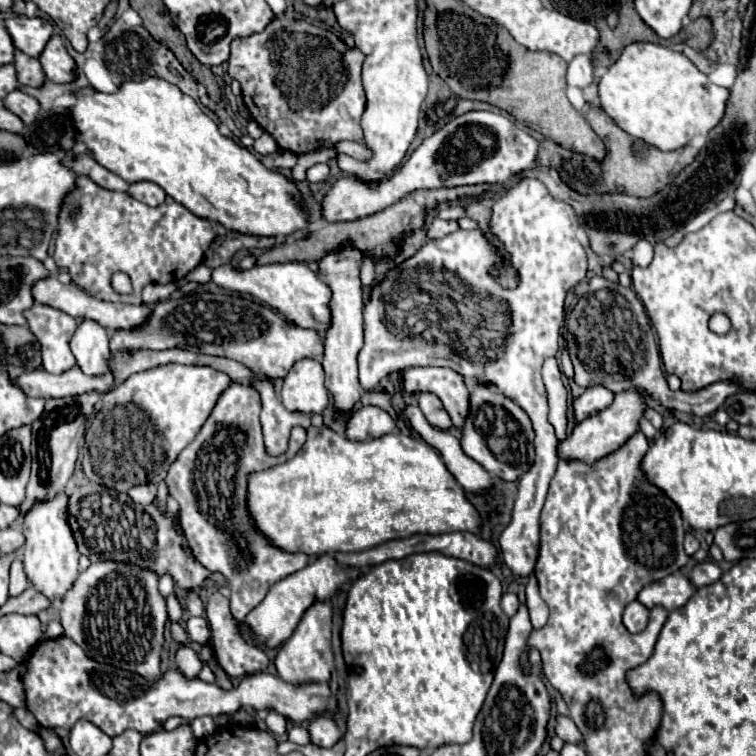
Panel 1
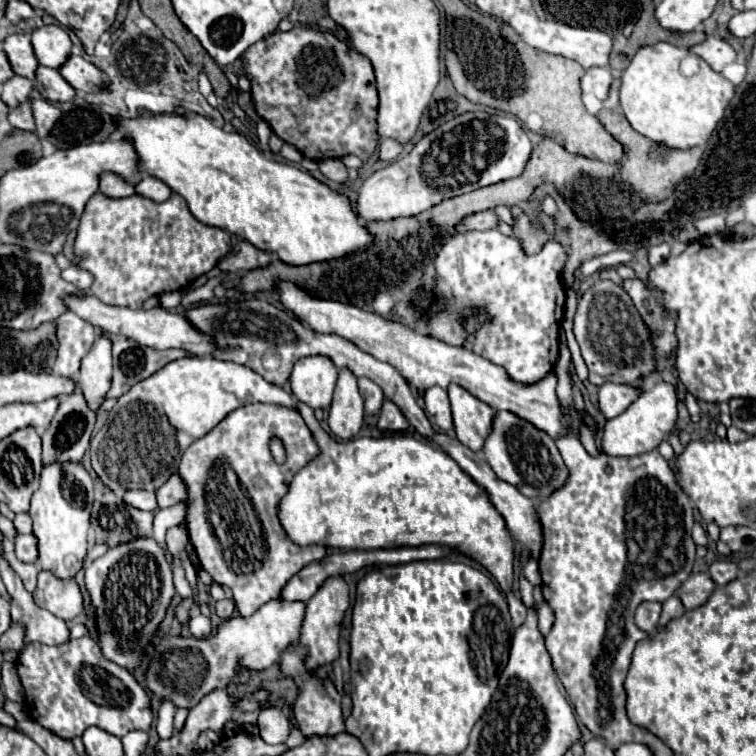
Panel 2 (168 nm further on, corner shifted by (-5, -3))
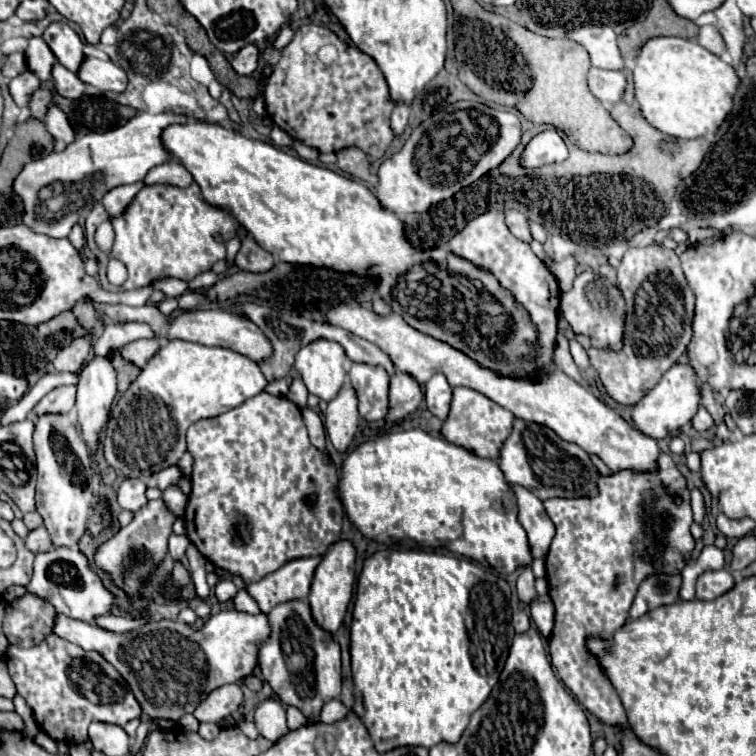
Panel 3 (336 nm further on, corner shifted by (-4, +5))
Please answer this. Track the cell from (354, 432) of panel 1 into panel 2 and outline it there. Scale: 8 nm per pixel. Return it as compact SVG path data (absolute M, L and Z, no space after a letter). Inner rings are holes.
M385 400L377 428L385 432L405 432L409 428L409 422L397 404L393 404L391 400Z

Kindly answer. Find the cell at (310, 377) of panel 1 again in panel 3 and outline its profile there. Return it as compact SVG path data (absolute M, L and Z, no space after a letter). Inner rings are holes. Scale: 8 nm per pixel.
M316 340L296 354L294 368L310 394L330 402L346 382L344 362L346 354L340 344Z

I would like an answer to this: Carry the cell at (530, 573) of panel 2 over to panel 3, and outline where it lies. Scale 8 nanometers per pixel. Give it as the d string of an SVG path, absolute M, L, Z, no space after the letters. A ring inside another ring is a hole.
M524 566L522 574L518 576L518 598L524 602L530 602L536 596L536 588L534 588L534 576L532 576L532 568Z

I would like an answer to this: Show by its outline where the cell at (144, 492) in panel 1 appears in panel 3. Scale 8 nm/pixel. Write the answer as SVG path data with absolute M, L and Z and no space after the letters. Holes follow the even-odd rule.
M128 478L120 484L118 488L118 502L122 508L130 510L130 512L136 512L138 508L146 506L148 504L148 498L146 498L146 484L138 478Z

